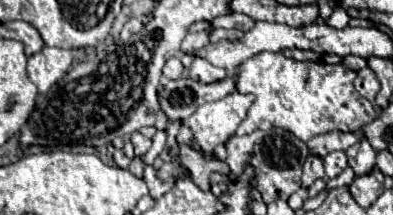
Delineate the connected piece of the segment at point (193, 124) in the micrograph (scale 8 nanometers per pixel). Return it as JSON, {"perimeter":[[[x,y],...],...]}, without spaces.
{"perimeter":[[[230,93],[220,101],[200,105],[188,119],[182,121],[178,143],[190,143],[204,153],[212,153],[216,145],[226,143],[236,127],[246,119],[254,97]]]}

